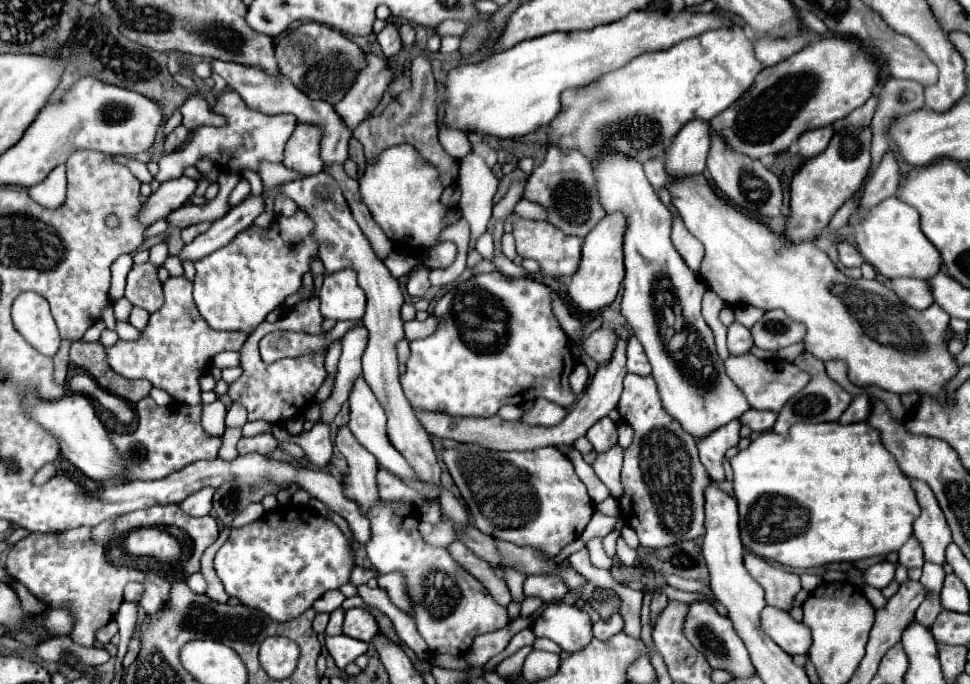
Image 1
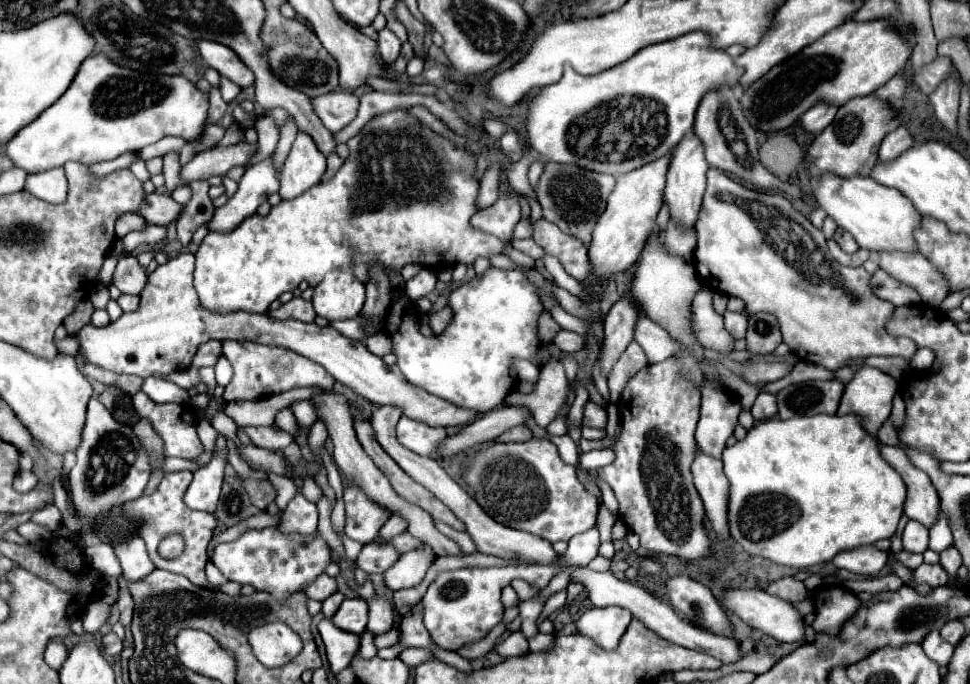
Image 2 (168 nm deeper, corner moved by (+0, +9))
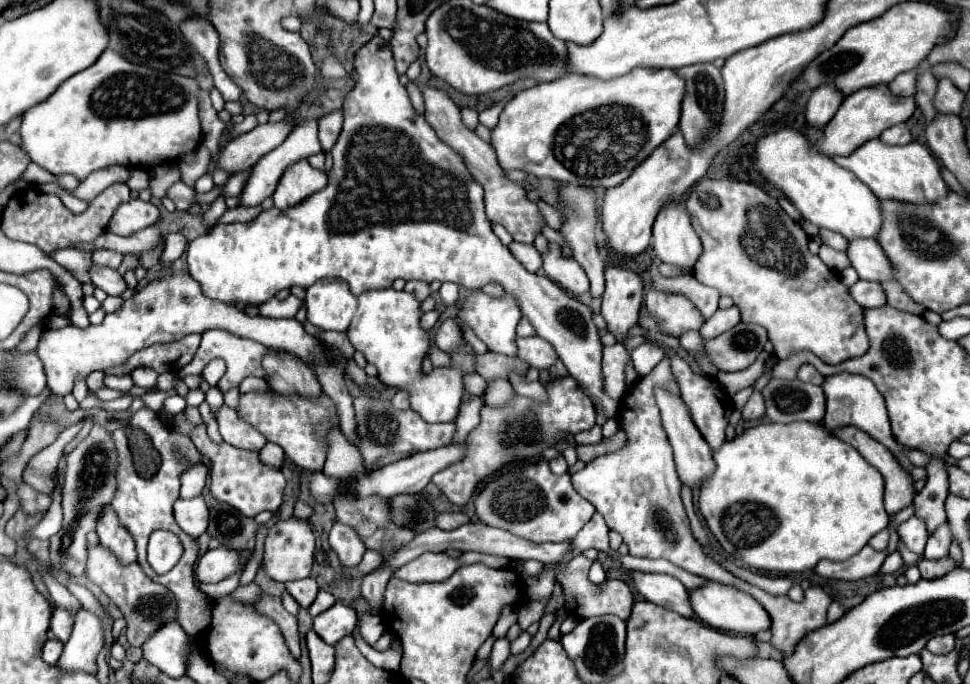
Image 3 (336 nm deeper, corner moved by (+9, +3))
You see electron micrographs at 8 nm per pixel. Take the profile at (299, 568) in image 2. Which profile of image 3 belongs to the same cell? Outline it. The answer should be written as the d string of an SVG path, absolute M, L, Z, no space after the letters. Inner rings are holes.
M216 547L216 549L208 549L198 559L196 579L198 579L198 583L218 583L236 571L240 571L238 551L230 551L226 547Z

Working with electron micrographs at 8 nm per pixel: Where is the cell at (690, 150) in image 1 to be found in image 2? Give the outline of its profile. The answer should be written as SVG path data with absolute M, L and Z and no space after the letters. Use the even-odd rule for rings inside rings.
M689 131L683 137L683 141L679 141L679 145L671 153L671 163L669 163L669 171L667 171L667 187L665 187L665 199L669 203L671 217L681 221L687 227L693 227L695 221L697 221L701 197L705 193L705 173L707 173L707 169L709 169L709 165L707 165L707 159L705 159L703 143L699 141L699 137L695 137L693 131Z

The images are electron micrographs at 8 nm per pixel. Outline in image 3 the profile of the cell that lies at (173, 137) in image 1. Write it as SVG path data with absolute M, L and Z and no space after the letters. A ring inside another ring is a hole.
M176 183L168 189L168 197L176 203L176 211L188 211L196 203L196 191L184 183Z

